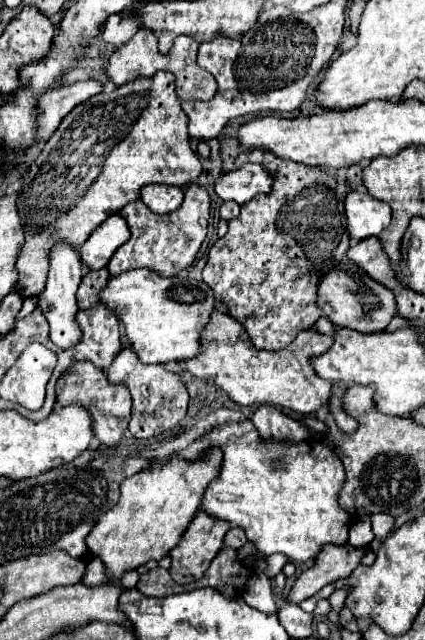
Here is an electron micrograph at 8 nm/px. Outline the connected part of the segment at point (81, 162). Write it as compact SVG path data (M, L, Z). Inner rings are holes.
M158 71L152 77L136 77L112 93L100 93L74 107L58 125L54 135L46 141L38 159L30 165L22 193L18 193L18 213L24 223L26 245L18 257L20 295L34 297L42 293L48 275L48 251L54 241L62 239L74 247L80 247L90 233L108 217L118 213L124 205L140 197L140 189L150 183L164 185L188 185L202 173L202 163L190 147L190 135L186 127L186 113L180 107L176 95L174 75Z

